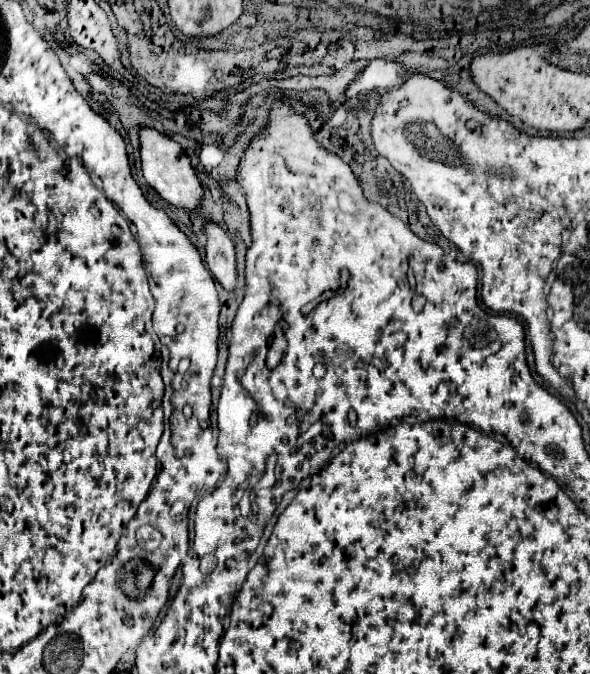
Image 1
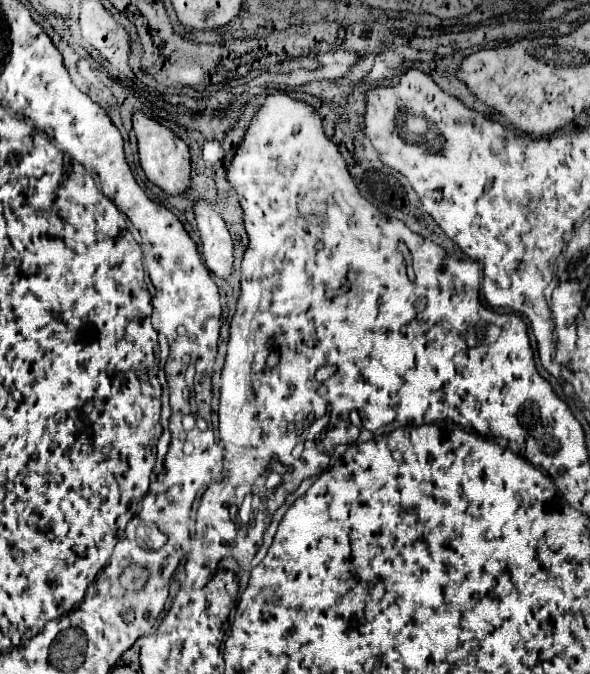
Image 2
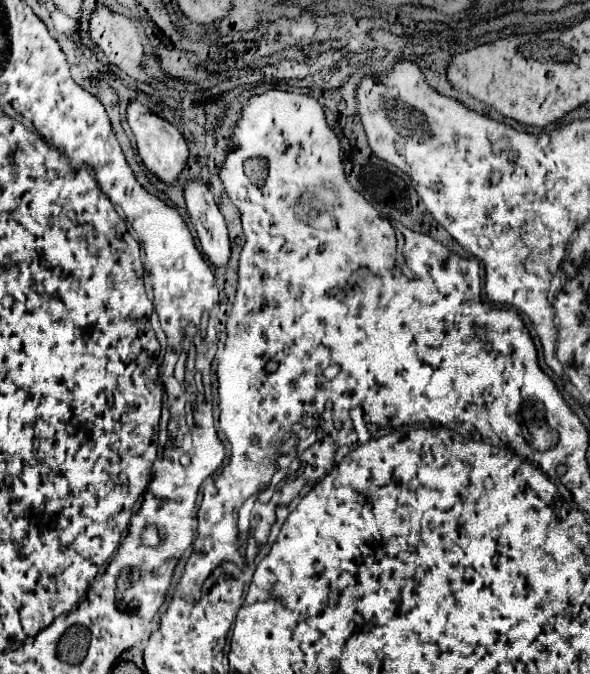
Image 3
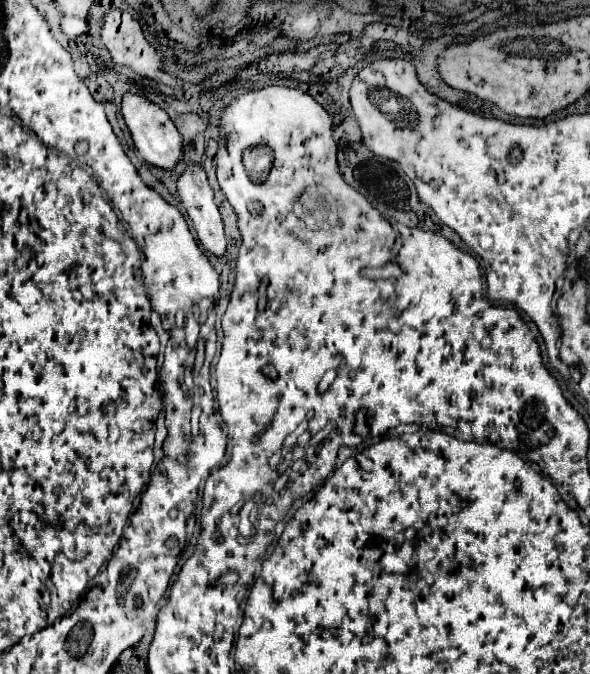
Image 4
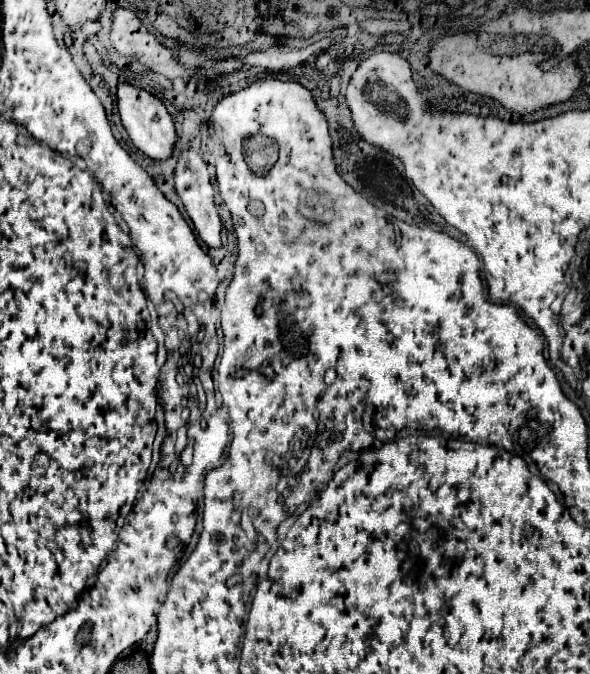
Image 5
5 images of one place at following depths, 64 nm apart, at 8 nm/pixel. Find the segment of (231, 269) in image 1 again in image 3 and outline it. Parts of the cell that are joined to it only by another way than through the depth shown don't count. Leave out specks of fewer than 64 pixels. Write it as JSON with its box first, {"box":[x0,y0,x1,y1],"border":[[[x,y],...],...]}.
{"box":[186,180,230,268],"border":[[[194,180],[186,186],[186,206],[196,228],[204,256],[216,268],[226,268],[230,260],[230,238],[226,220],[220,214],[208,186]]]}

